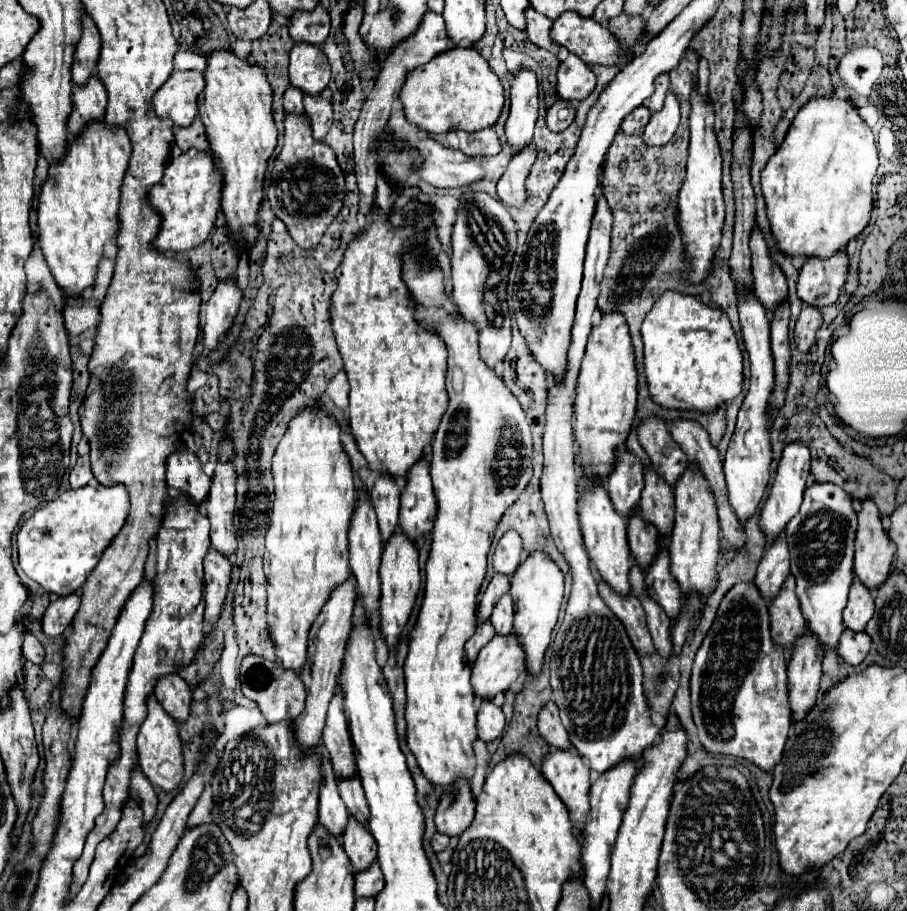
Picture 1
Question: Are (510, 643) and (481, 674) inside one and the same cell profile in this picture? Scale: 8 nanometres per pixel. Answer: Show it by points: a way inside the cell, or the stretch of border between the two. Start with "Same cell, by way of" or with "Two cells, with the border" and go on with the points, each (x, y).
Same cell, by way of (506, 656)

